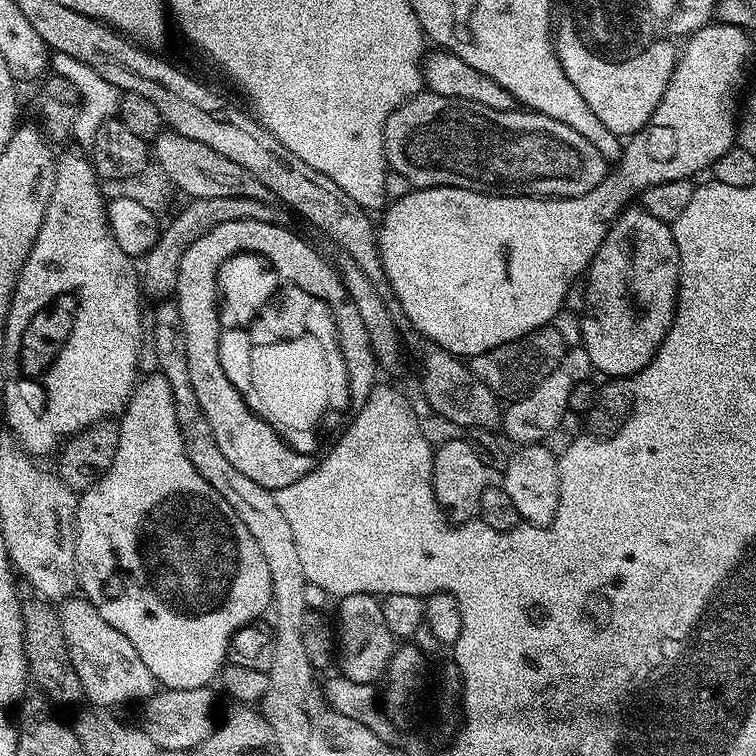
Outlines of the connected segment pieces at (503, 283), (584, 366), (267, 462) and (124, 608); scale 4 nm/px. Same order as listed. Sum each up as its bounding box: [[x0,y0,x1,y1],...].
[[378,22,752,358],[502,346,594,446],[174,220,378,490],[76,370,272,690]]

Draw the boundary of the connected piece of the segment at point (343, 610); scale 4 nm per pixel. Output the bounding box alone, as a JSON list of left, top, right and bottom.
[336,592,395,684]

